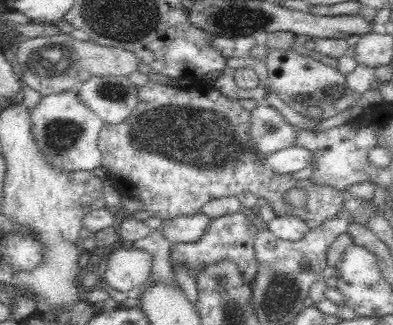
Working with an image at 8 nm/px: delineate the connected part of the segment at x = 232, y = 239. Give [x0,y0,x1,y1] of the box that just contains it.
[170,212,258,282]

